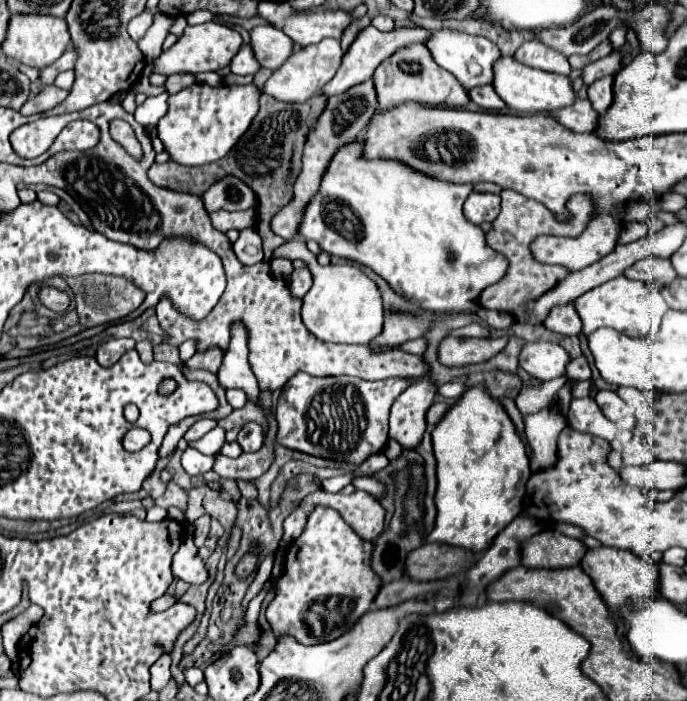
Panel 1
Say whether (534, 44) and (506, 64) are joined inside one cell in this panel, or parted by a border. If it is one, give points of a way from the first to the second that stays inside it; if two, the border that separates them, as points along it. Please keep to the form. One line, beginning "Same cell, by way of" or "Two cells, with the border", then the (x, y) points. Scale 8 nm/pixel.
Two cells, with the border (514, 55), (517, 61), (520, 61), (522, 64), (530, 65), (549, 73), (569, 76)

